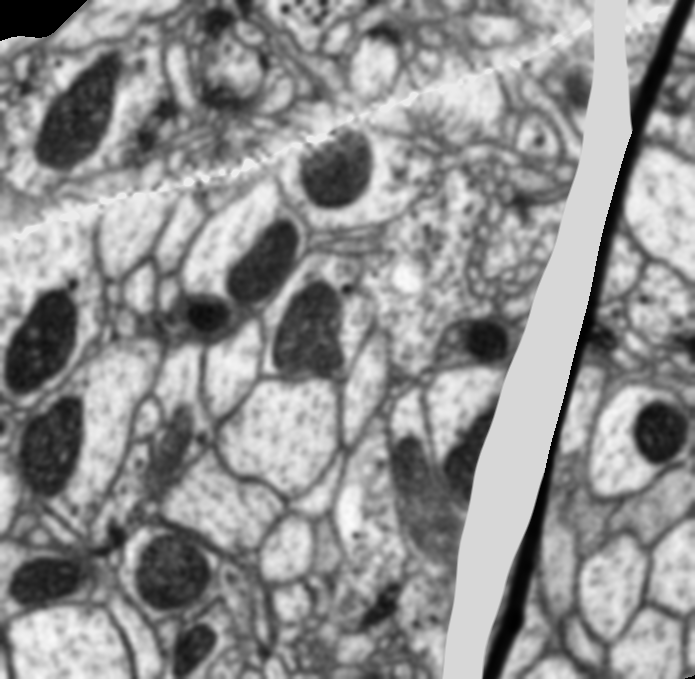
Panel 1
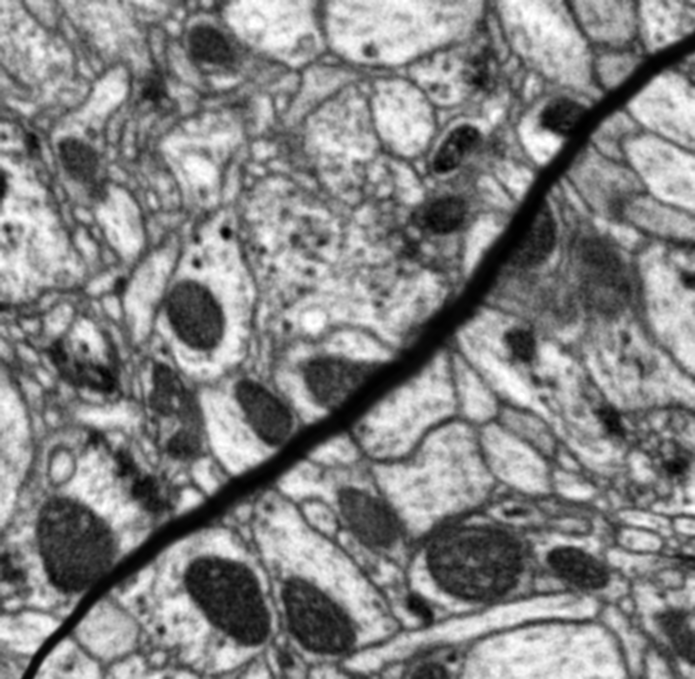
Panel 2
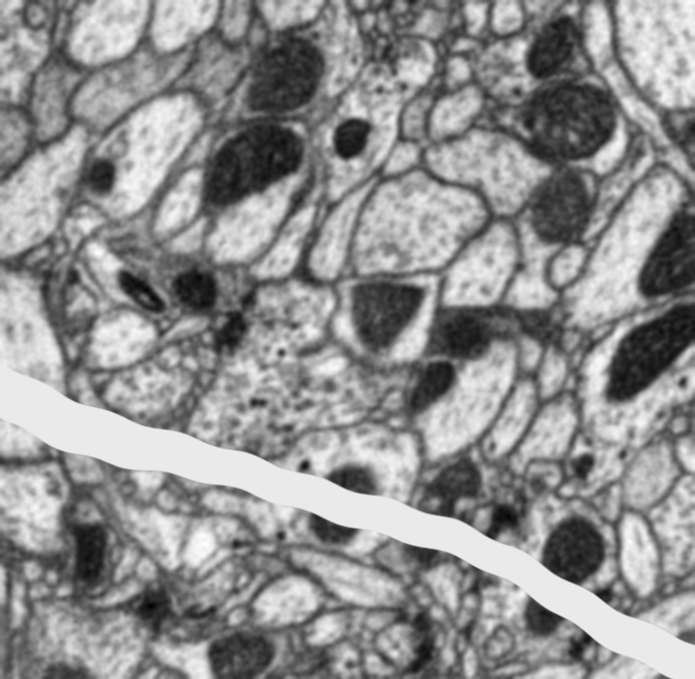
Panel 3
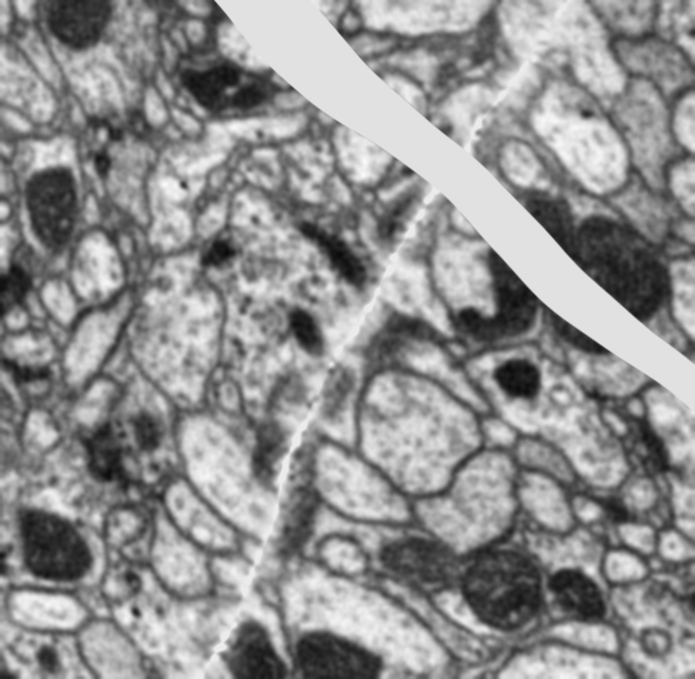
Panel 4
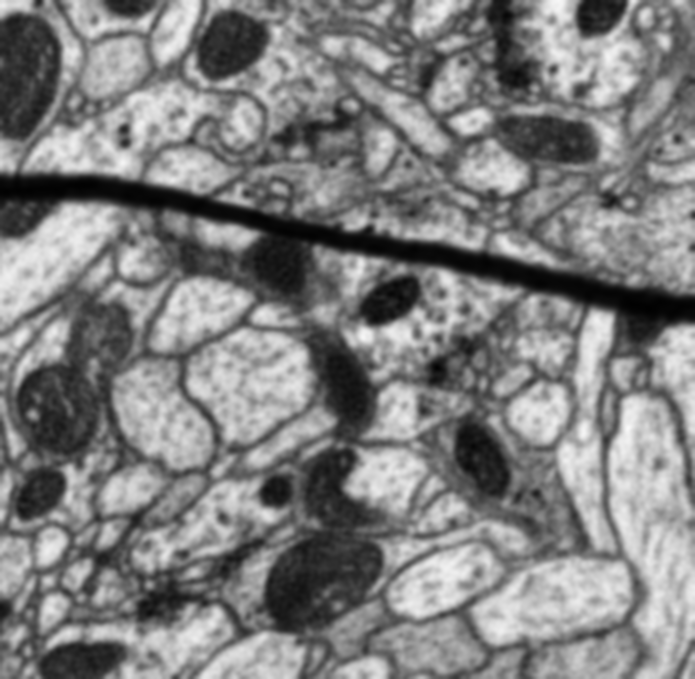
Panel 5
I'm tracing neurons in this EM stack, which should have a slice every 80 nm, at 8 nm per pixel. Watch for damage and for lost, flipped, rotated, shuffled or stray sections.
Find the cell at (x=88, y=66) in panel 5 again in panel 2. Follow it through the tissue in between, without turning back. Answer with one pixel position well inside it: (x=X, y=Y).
(x=98, y=628)

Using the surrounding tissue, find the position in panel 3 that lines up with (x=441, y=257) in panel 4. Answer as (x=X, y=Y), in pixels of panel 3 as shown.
(x=238, y=244)

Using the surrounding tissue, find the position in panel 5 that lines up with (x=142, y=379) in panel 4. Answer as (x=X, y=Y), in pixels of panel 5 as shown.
(x=382, y=182)

